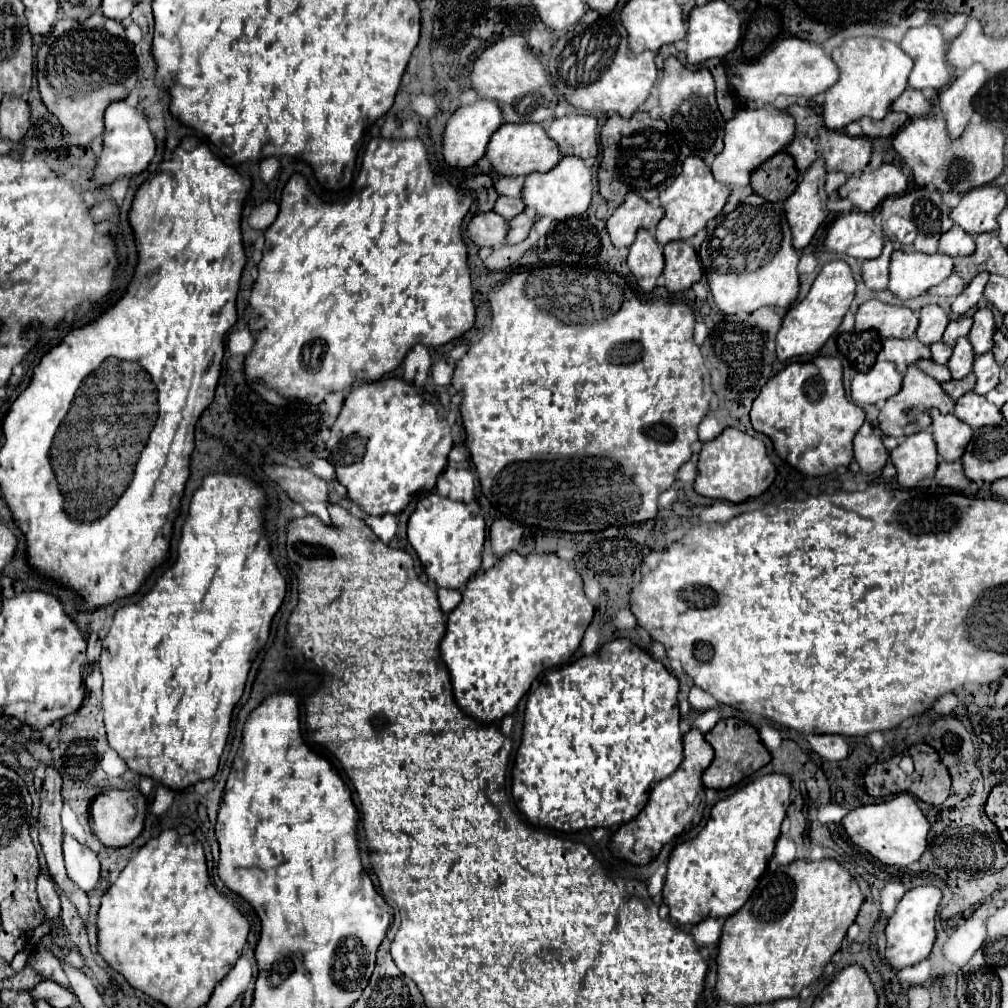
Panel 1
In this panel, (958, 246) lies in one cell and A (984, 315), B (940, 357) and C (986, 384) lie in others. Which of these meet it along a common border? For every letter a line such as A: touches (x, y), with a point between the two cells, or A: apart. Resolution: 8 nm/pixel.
A: apart
B: apart
C: apart

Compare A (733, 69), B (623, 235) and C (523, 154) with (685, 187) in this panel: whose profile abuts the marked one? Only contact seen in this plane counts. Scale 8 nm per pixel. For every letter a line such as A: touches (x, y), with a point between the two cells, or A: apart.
A: apart
B: touches (662, 216)
C: apart

